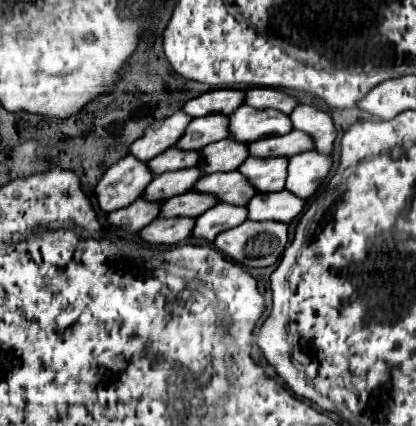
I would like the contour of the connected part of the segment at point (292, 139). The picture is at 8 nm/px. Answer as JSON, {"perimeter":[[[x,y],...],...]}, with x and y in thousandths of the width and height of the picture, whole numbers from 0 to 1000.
{"perimeter":[[[712,303],[688,317],[620,326],[596,340],[596,359],[606,369],[702,369],[745,350],[750,350],[750,322]]]}

